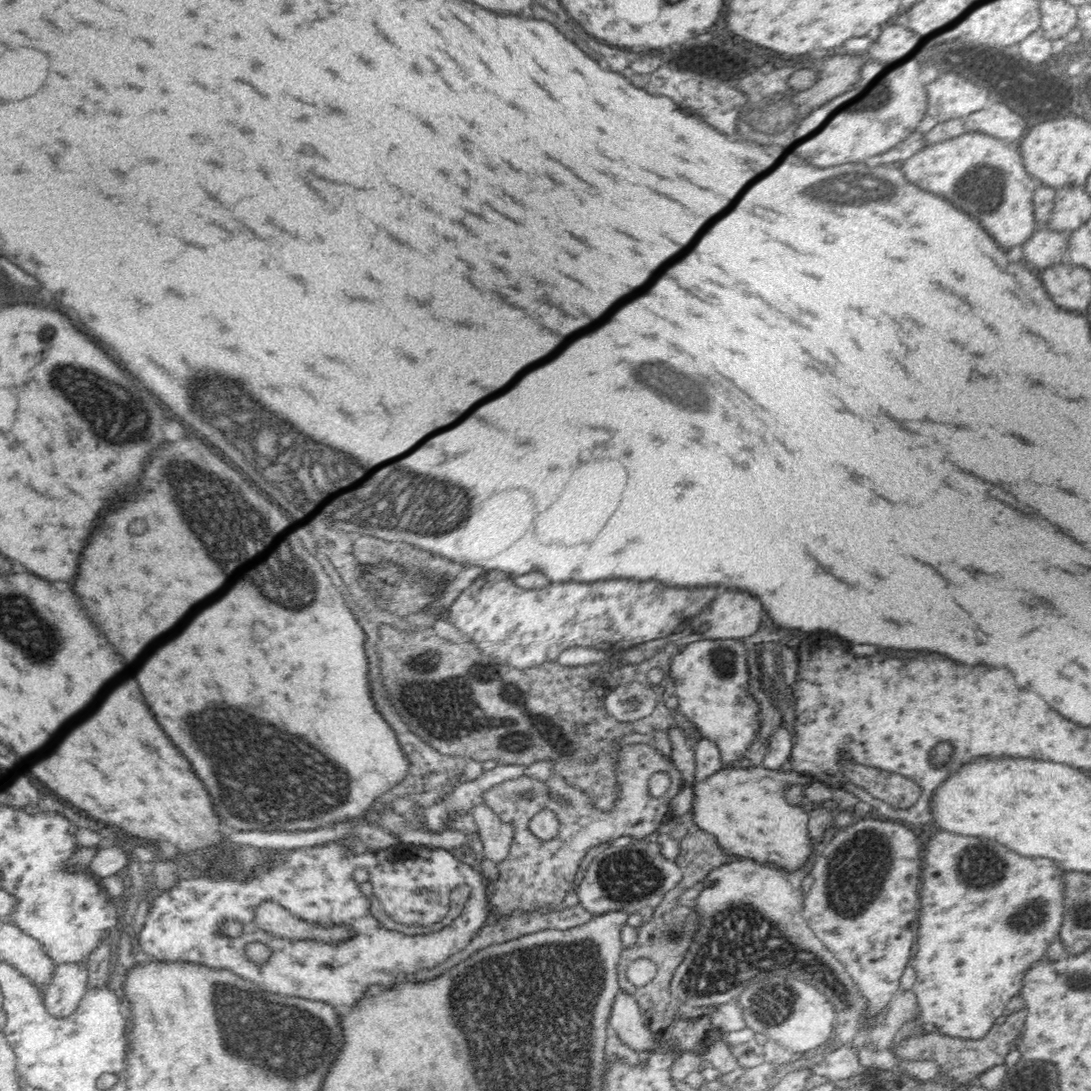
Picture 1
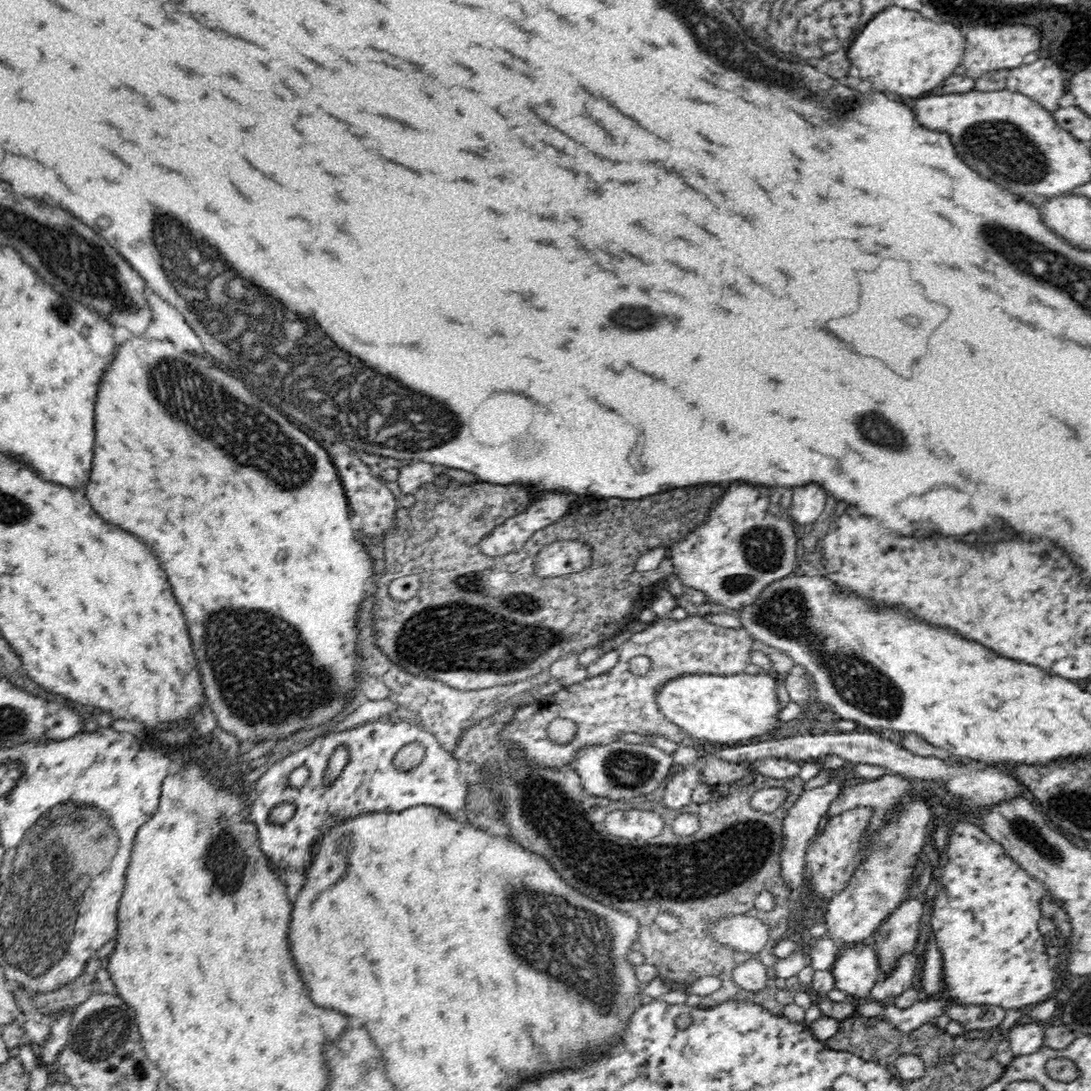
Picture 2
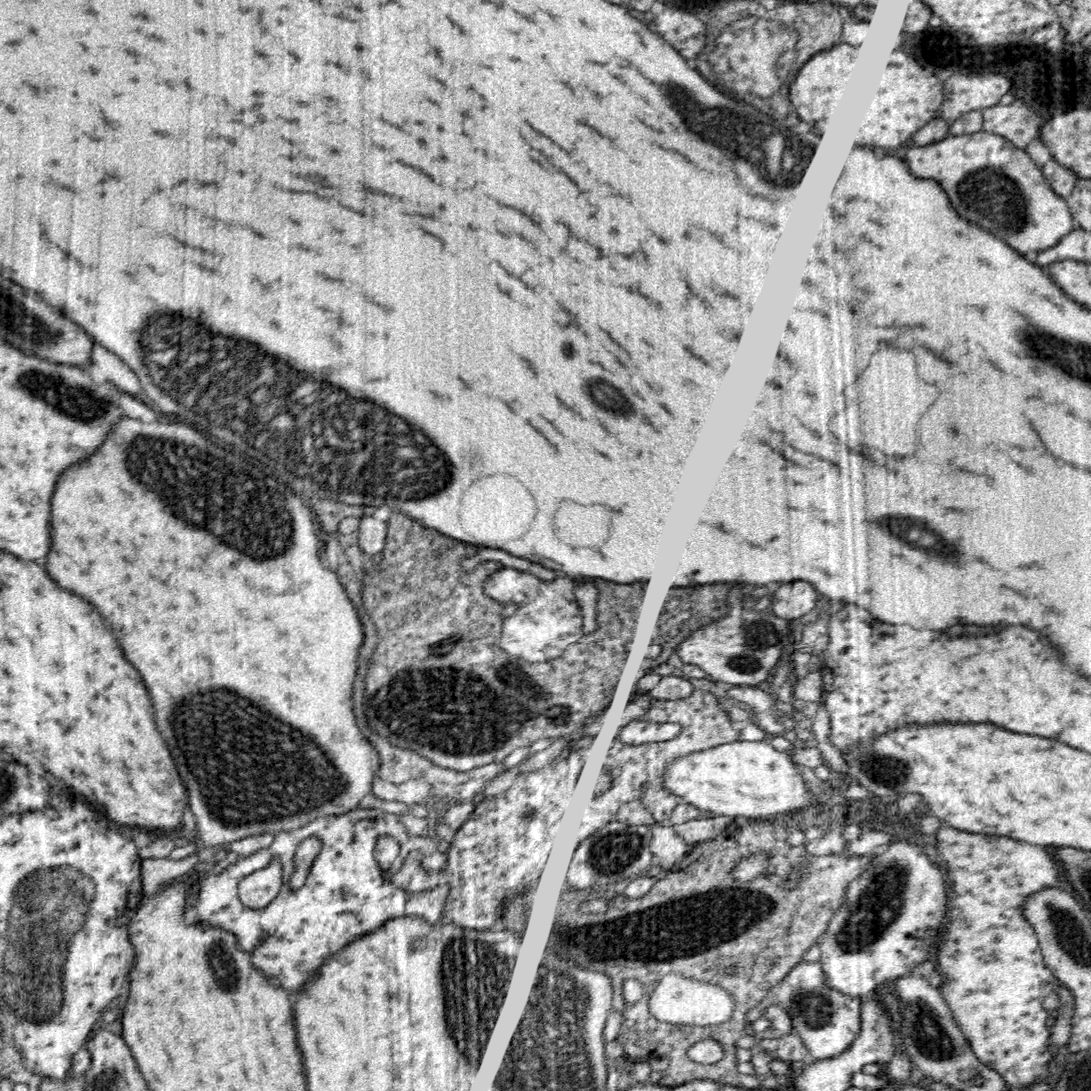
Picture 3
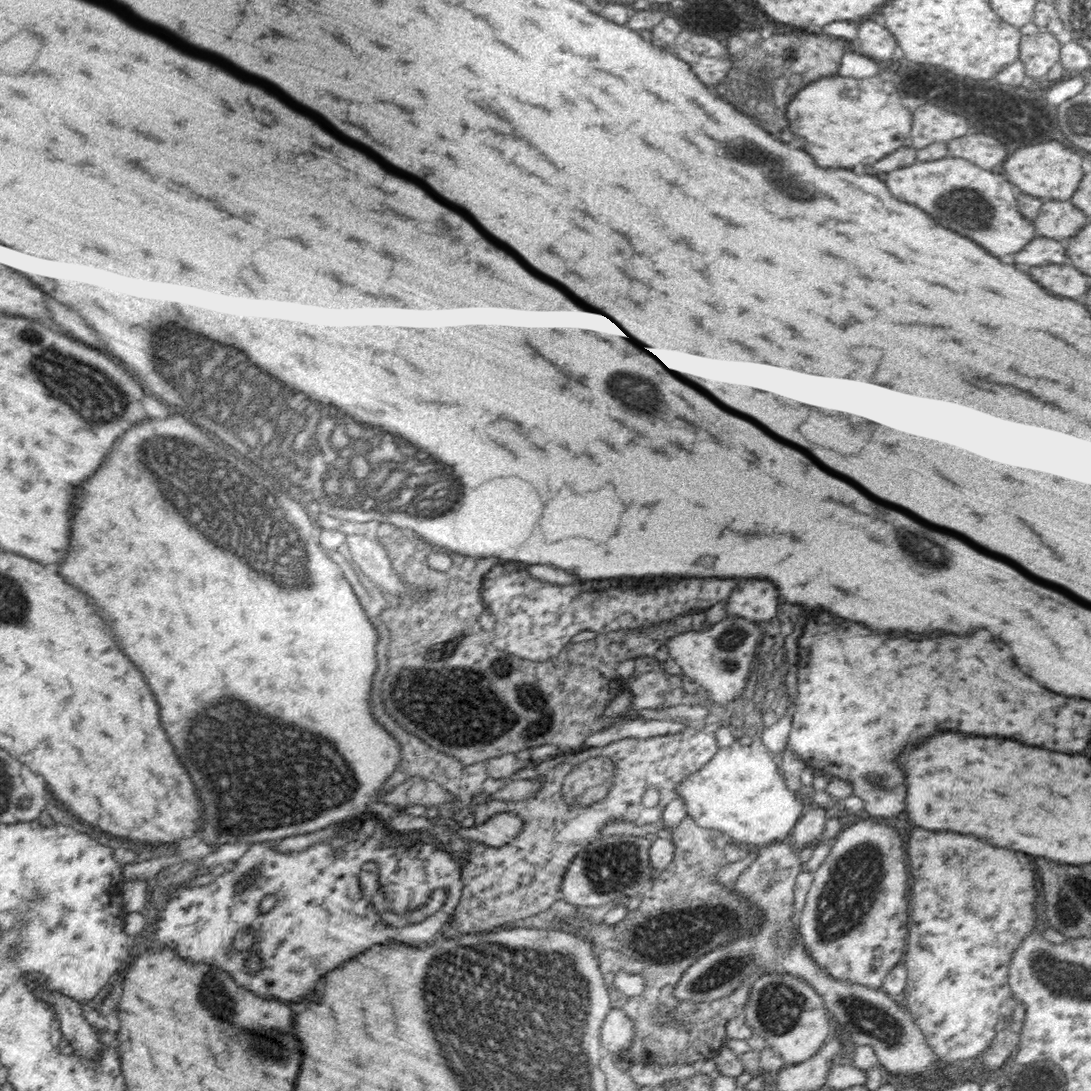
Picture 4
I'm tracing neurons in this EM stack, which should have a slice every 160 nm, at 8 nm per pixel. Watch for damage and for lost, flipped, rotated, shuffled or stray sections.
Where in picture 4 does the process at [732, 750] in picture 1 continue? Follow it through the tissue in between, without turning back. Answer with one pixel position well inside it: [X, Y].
[718, 657]

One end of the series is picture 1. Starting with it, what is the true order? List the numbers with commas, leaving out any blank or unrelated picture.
1, 4, 3, 2

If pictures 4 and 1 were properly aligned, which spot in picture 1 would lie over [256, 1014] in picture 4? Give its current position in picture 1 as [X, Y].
[261, 1001]

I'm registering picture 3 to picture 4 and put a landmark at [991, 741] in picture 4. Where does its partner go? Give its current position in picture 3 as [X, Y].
[1034, 752]

